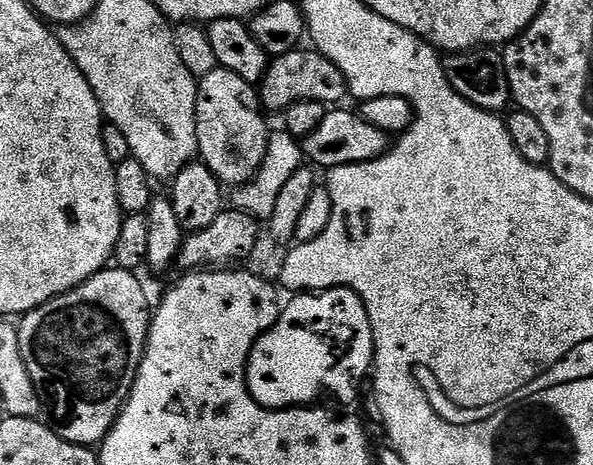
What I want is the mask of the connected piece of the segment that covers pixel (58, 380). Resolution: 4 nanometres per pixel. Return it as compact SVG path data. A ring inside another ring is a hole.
M100 270L82 286L52 298L20 319L19 348L41 398L41 405L54 418L52 421L58 436L76 446L93 448L105 441L137 378L151 321L151 302L149 306L149 298L137 277L132 270Z

